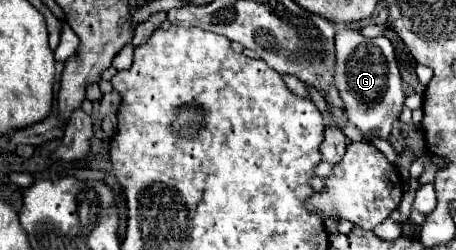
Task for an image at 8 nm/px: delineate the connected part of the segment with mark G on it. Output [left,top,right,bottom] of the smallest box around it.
[334,29,404,141]

